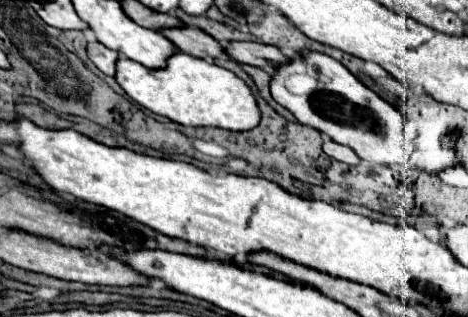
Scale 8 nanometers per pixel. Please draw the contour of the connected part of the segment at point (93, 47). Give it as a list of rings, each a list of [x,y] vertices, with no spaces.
[[[89,41],[87,43],[87,55],[89,59],[97,65],[97,69],[101,69],[105,75],[115,75],[115,61],[119,57],[117,51],[107,49],[103,43],[99,41]]]

